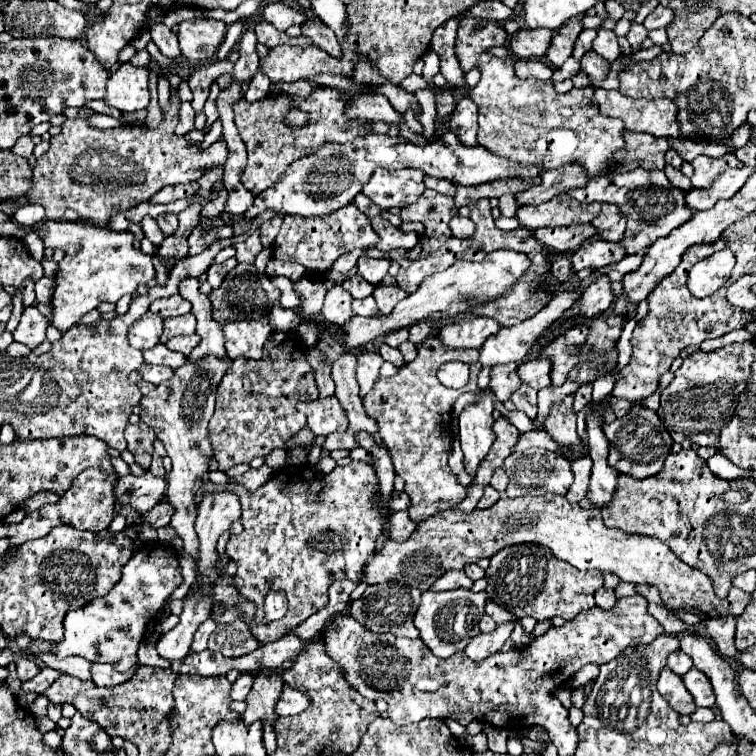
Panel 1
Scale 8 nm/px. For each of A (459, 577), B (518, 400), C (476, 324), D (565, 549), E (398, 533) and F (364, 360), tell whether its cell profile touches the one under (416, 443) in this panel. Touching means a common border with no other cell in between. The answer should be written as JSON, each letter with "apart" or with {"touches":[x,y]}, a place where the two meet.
{"A":"apart","B":"apart","C":{"touches":[452,348]},"D":{"touches":[436,513]},"E":{"touches":[411,518]},"F":{"touches":[371,388]}}

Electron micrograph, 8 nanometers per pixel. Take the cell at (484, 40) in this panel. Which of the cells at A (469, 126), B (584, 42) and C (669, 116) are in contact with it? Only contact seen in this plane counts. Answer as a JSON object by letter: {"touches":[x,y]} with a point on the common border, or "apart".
{"A":{"touches":[477,114]},"B":"apart","C":{"touches":[609,116]}}

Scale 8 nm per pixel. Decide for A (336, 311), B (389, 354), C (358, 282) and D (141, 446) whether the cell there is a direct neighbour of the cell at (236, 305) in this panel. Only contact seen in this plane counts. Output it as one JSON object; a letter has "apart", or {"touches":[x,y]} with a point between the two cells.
{"A":"apart","B":"apart","C":"apart","D":"apart"}

